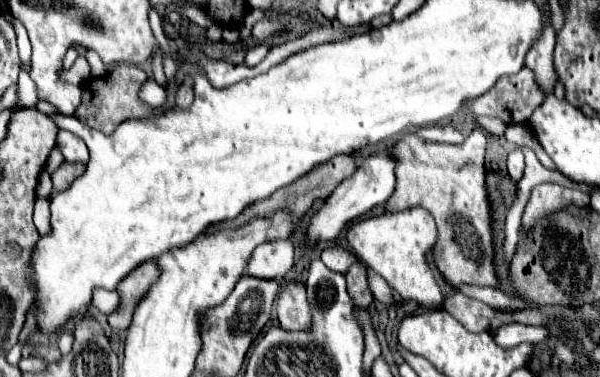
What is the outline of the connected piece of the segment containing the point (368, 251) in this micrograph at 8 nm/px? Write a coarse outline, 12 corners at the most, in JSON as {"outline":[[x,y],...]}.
{"outline":[[429,211],[363,219],[345,239],[401,301],[437,309]]}

